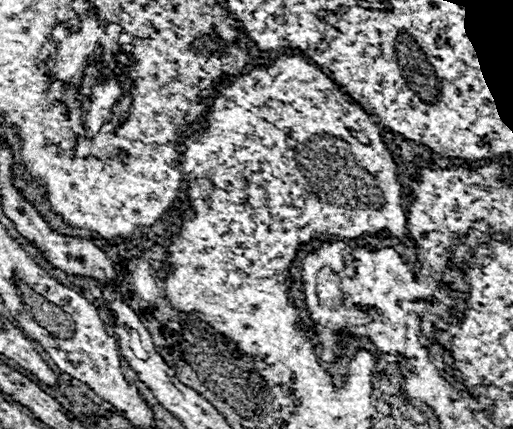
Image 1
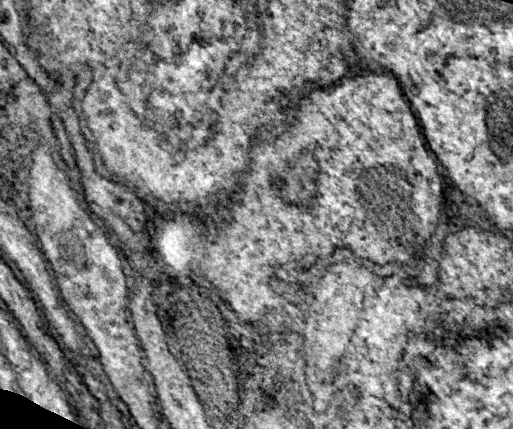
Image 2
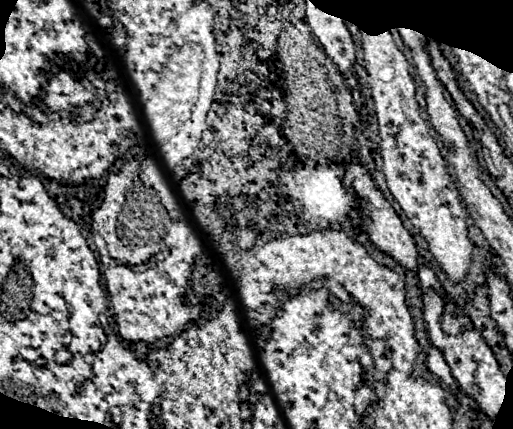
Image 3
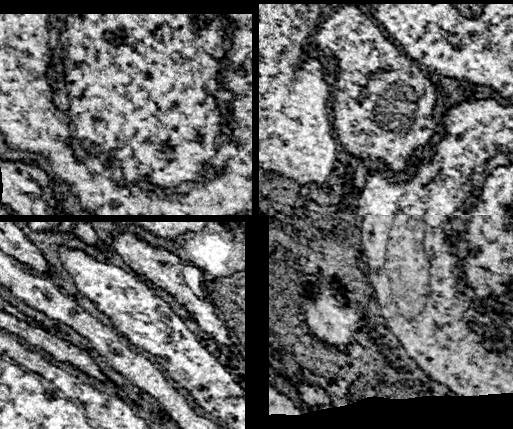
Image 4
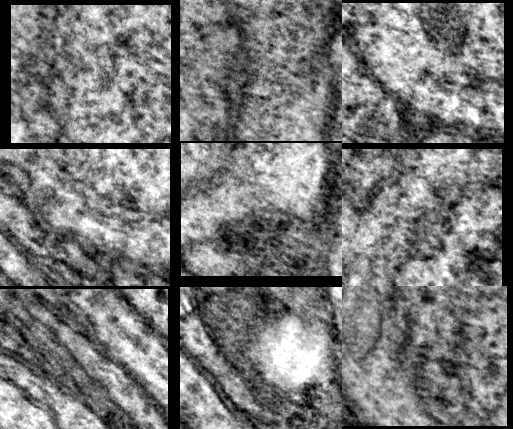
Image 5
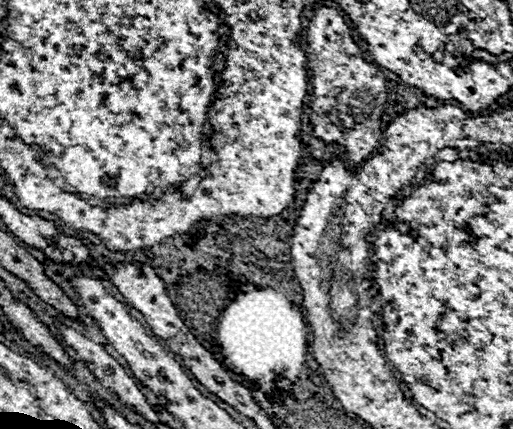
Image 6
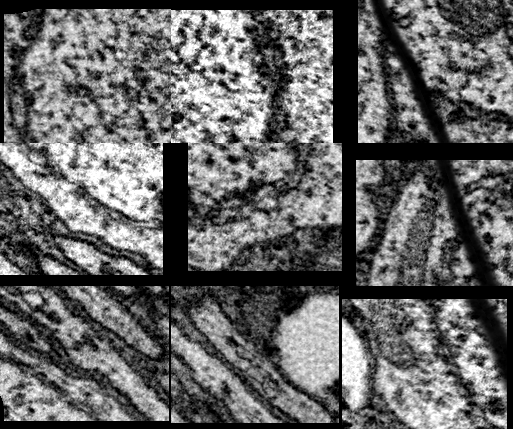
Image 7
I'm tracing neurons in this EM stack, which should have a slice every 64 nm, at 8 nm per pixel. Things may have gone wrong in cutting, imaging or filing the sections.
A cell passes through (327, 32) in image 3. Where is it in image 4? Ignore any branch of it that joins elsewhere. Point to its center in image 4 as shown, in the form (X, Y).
(314, 396)

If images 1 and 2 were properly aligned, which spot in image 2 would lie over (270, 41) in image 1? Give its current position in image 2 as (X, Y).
(373, 63)

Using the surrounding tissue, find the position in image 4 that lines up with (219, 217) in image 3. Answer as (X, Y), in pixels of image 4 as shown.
(304, 186)

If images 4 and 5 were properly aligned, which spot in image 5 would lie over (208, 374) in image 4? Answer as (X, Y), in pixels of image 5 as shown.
(193, 391)

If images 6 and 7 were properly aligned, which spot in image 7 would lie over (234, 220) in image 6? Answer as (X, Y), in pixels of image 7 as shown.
(315, 222)

